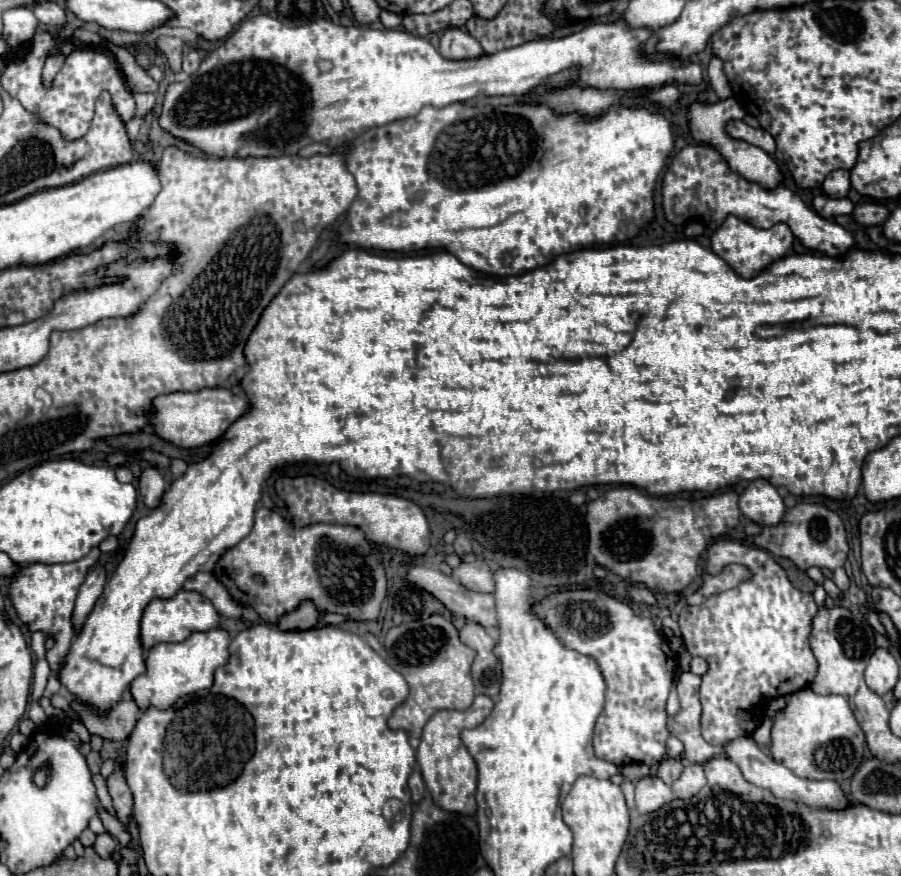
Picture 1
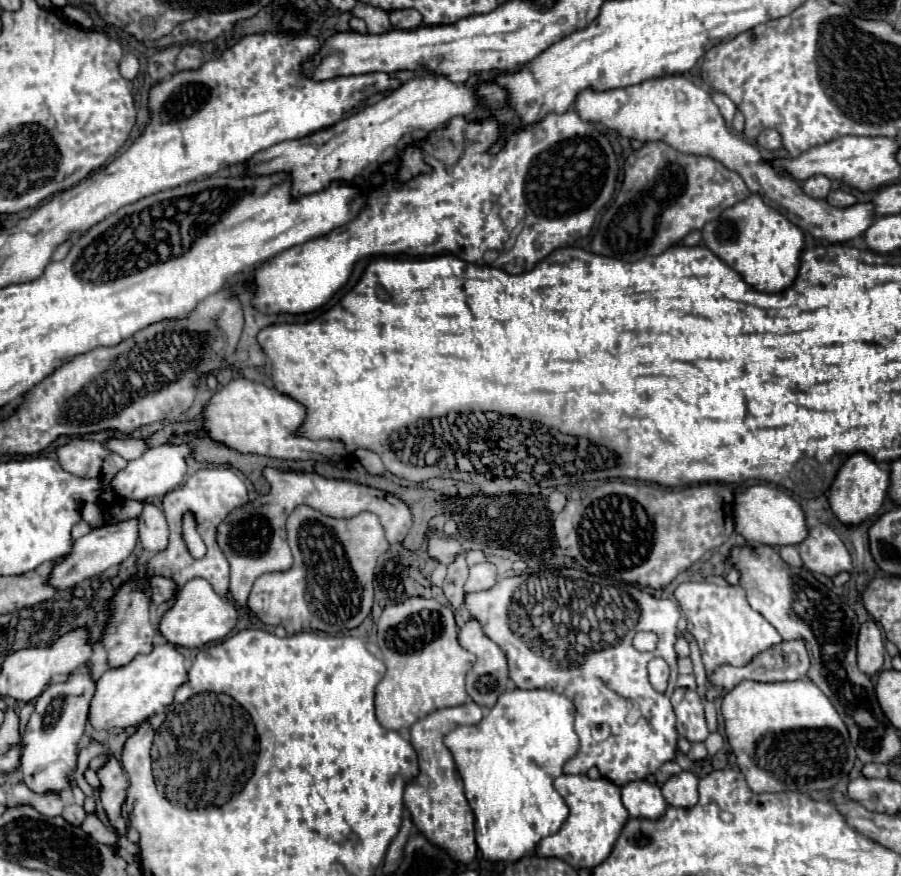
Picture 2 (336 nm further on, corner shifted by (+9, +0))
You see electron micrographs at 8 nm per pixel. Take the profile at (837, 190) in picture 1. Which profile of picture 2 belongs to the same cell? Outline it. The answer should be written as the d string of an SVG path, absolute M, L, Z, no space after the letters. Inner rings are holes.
M811 176L805 184L803 184L803 192L811 198L827 198L831 190L831 180L827 176Z

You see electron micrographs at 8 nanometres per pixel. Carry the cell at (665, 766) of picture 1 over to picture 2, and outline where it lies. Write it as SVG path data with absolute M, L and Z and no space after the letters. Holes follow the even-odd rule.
M667 762L667 764L663 764L663 766L655 772L655 780L657 780L657 784L665 784L673 774L679 774L679 772L681 772L679 764Z

